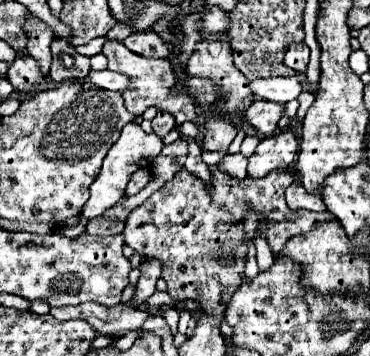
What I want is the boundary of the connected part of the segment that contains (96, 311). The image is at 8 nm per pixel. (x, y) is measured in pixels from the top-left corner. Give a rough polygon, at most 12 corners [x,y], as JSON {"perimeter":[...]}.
{"perimeter":[[126,304],[50,308],[56,320],[82,318],[98,334],[140,330],[150,316]]}

